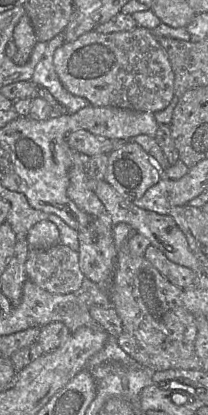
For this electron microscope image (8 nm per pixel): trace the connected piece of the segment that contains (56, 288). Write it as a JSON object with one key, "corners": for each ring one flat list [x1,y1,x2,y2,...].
{"corners":[[62,244,30,248,25,271,39,288,56,295,77,291,85,278,79,267,78,252]]}

